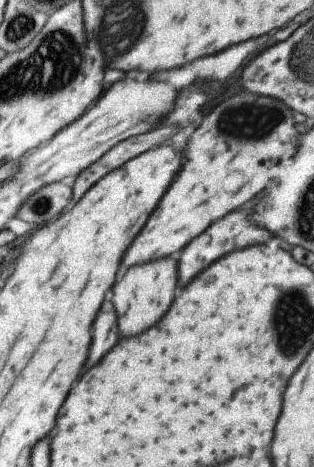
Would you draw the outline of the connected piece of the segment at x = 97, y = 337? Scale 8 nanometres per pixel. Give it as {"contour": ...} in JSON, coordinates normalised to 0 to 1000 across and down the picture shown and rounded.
{"contour":[[[312,668],[293,694],[293,732],[287,732],[287,754],[280,754],[280,771],[274,784],[306,779],[350,741],[363,741],[376,728],[376,707],[369,707],[369,672],[350,668]]]}

